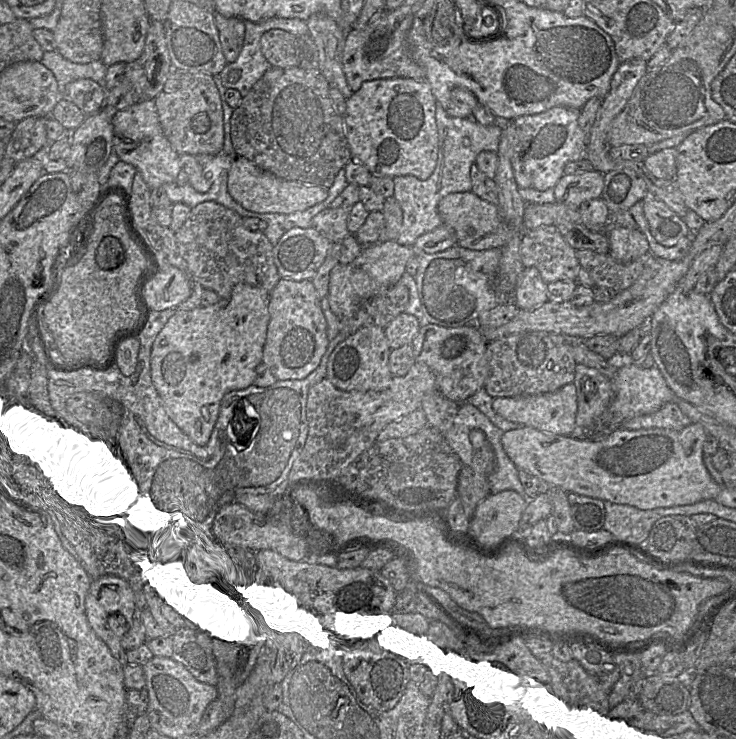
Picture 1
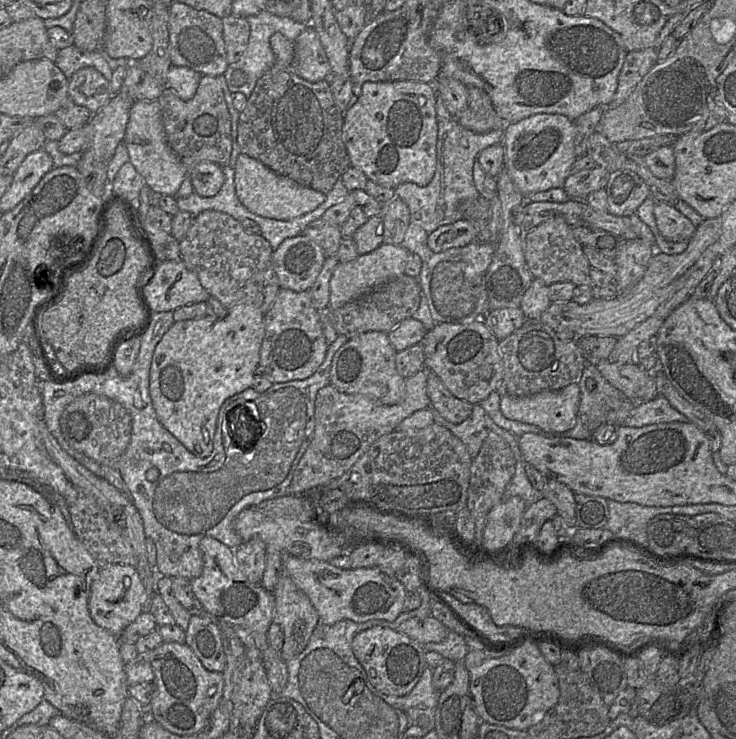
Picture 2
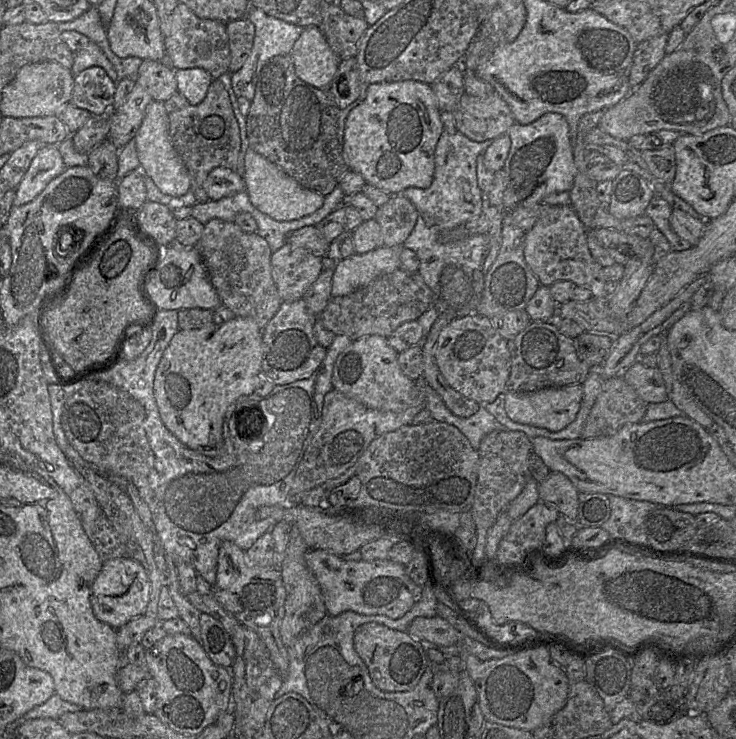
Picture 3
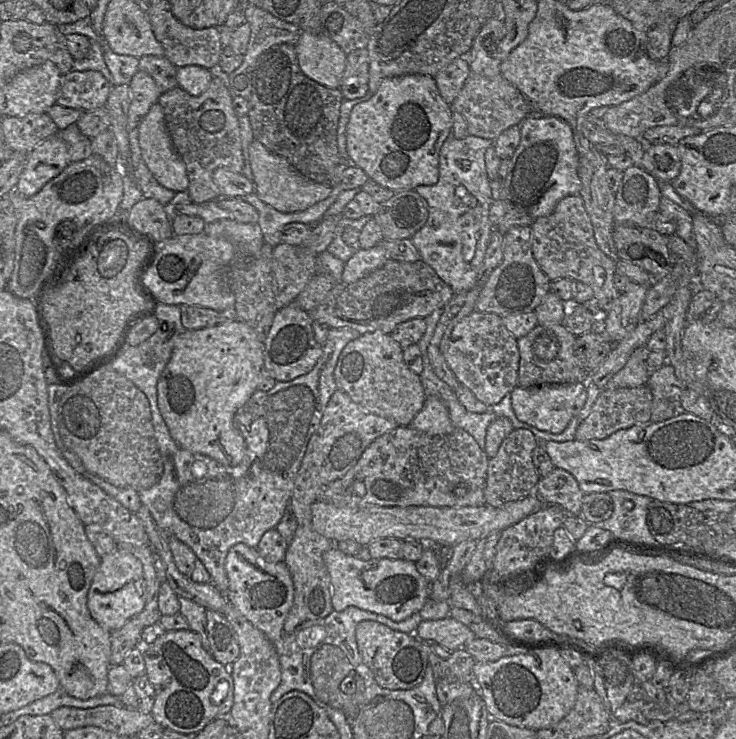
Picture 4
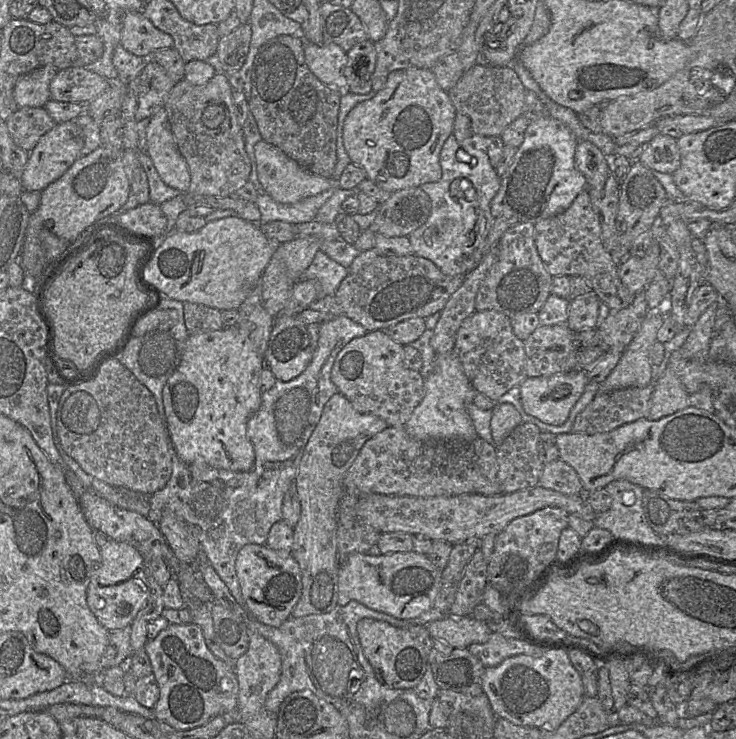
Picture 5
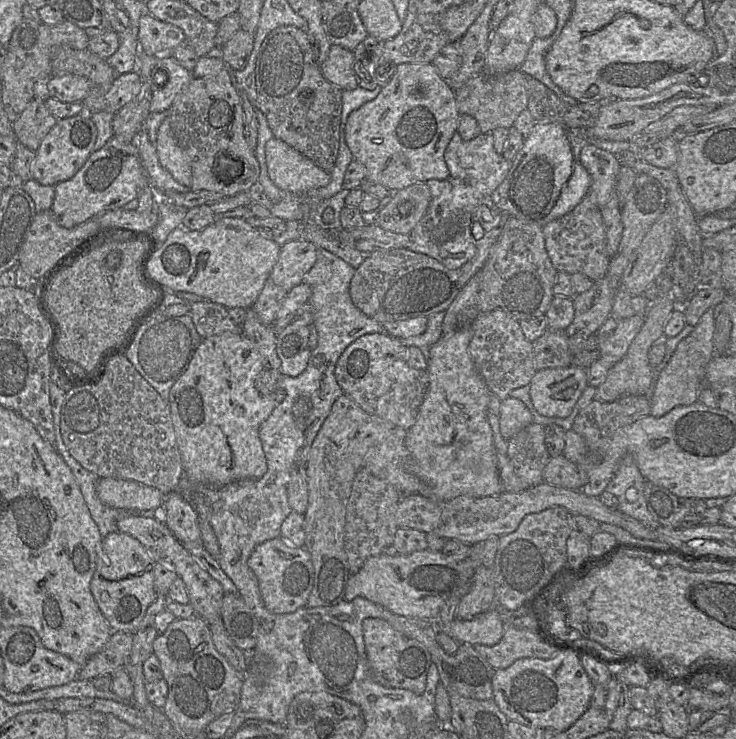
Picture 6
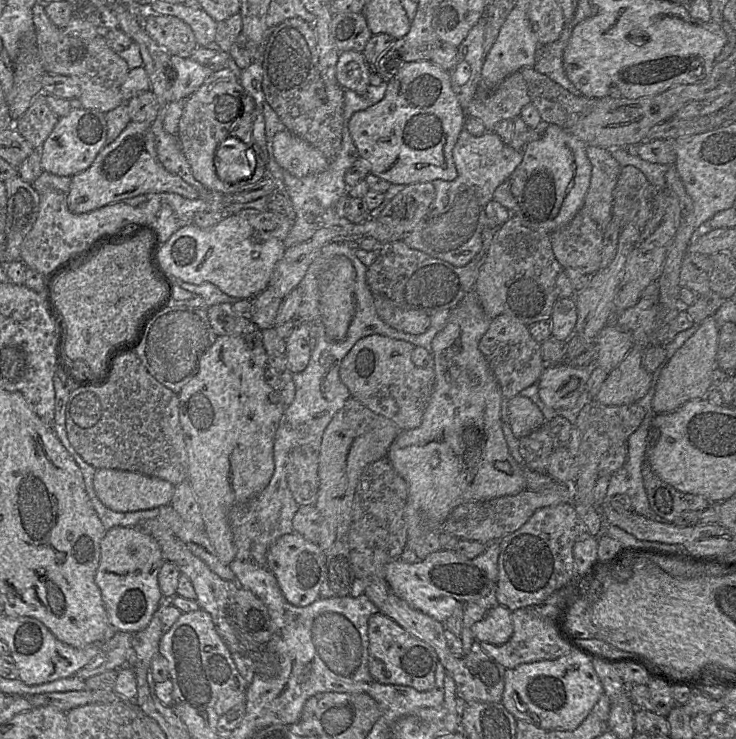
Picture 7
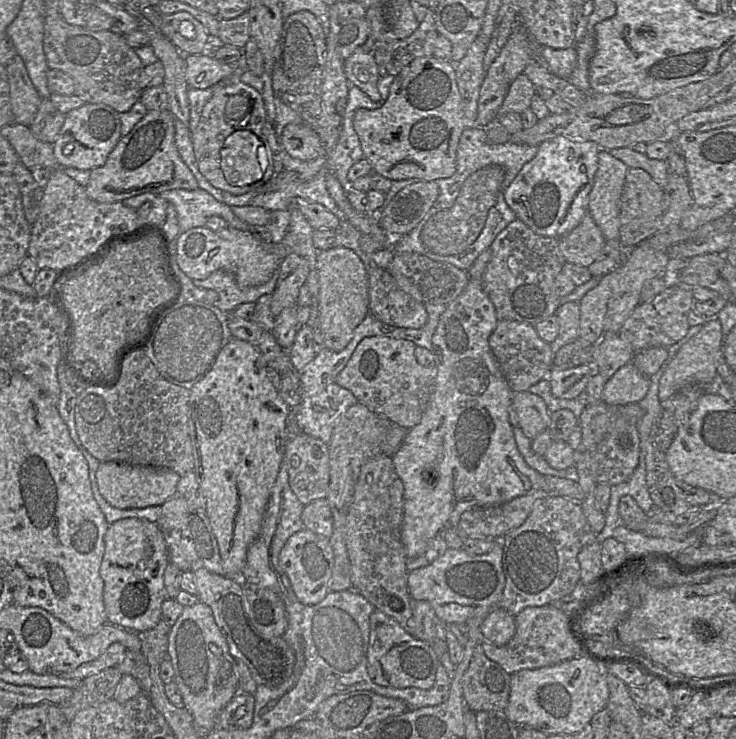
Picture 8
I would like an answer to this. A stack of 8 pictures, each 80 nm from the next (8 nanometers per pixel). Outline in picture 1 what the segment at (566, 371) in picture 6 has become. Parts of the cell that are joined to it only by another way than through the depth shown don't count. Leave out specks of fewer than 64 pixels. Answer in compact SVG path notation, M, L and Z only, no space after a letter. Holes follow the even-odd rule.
M574 383L553 392L495 398L493 403L494 410L508 421L558 435L571 435L576 426L577 407L577 391Z

